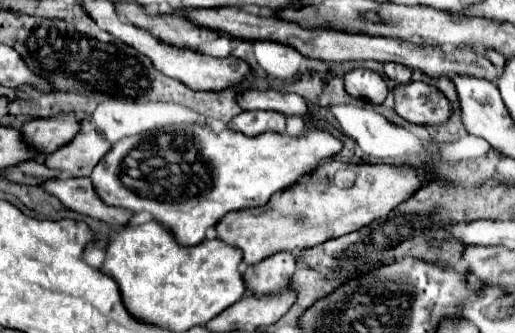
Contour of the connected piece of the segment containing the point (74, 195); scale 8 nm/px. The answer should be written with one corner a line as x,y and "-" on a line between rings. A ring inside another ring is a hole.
52,178
42,186
50,196
56,196
66,208
104,220
114,228
120,228
128,222
132,212
106,206
96,196
90,178

